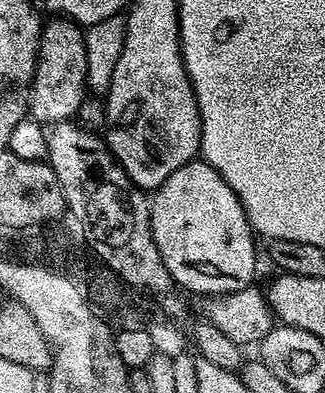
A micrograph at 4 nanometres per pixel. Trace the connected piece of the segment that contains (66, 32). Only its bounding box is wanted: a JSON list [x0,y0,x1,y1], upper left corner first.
[30,18,89,126]

